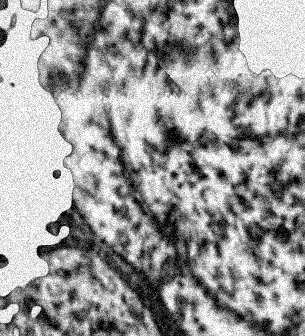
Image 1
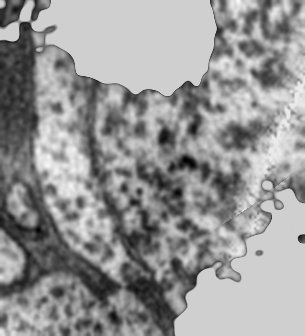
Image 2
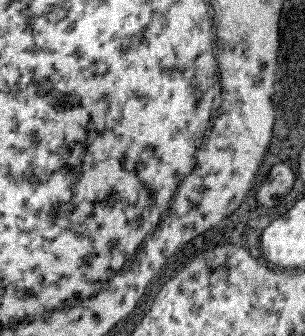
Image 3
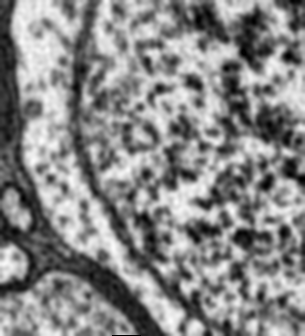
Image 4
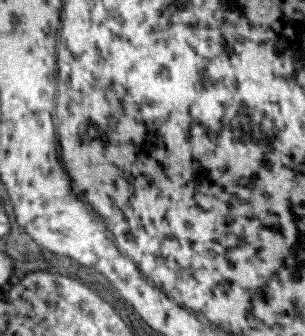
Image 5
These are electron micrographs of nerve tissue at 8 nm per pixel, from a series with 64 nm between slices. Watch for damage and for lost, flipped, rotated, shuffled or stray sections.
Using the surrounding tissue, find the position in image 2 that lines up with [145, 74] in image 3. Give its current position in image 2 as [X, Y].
[162, 112]

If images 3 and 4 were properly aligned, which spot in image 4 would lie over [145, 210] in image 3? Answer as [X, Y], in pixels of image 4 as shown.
[145, 235]

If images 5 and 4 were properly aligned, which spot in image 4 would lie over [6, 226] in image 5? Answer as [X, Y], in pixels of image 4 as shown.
[32, 219]

